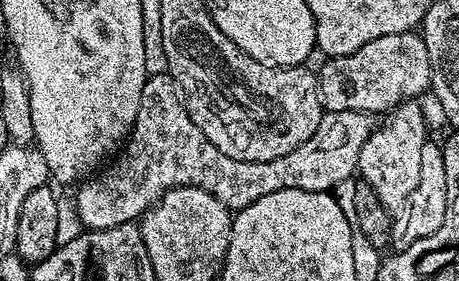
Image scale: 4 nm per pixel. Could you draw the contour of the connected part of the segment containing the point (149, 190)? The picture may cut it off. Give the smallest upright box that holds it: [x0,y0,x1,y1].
[75,72,377,230]

